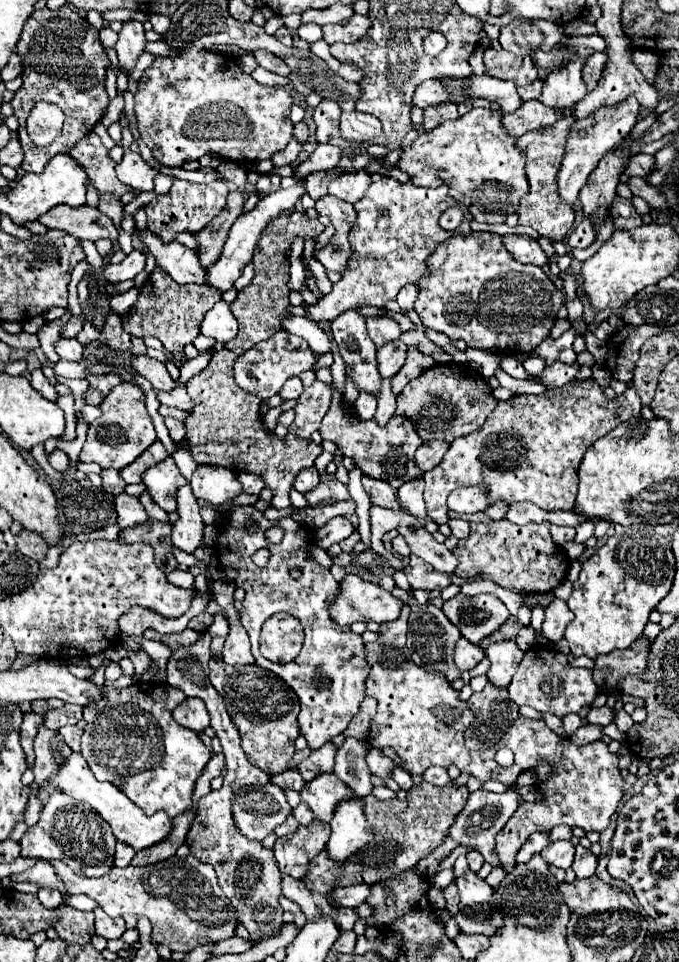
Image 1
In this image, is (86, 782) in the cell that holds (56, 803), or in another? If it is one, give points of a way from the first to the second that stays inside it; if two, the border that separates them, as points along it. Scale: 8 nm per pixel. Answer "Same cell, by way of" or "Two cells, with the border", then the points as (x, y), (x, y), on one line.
Two cells, with the border (56, 791), (68, 794), (70, 797), (75, 798), (75, 800), (89, 805), (95, 812), (98, 812), (101, 818), (109, 824), (114, 837), (118, 841)

